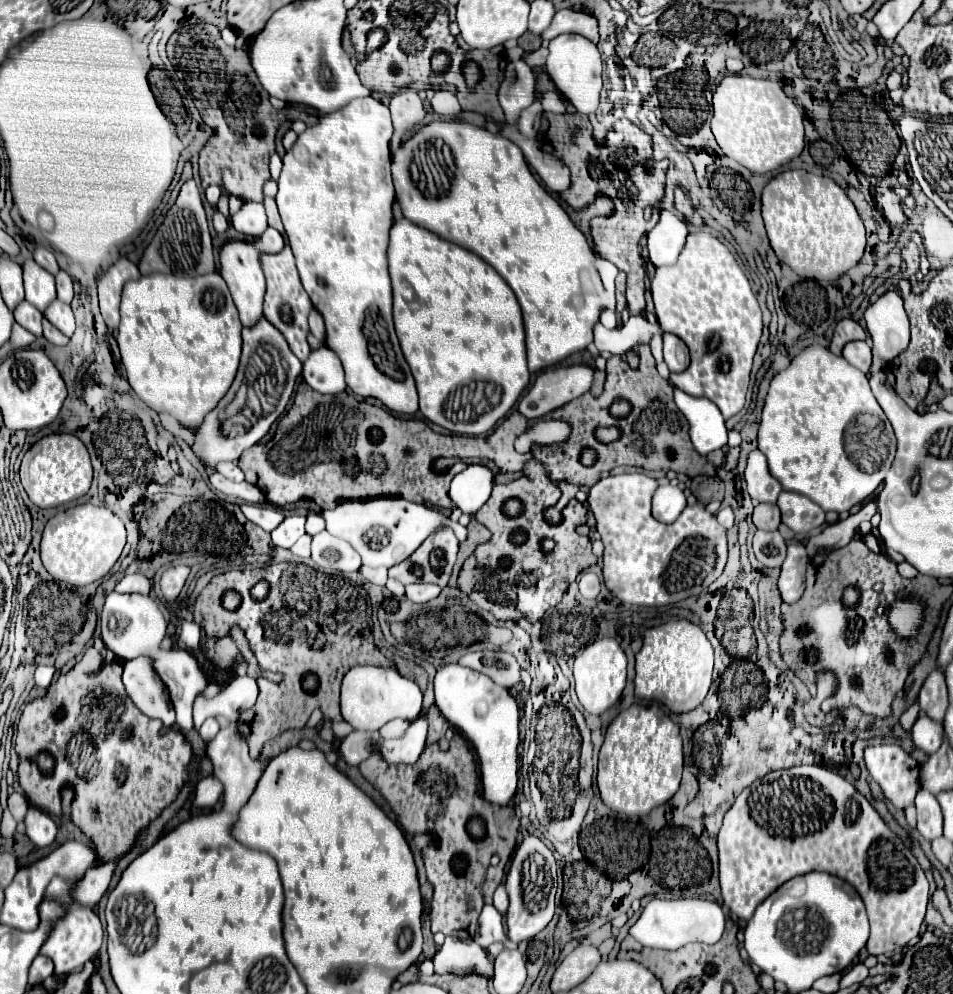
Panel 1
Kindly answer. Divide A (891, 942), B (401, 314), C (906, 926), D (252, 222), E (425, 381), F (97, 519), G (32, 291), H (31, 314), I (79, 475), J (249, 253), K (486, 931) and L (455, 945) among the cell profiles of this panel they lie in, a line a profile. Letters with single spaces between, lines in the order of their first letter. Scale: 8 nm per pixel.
A C
B E
D
F
G
H
I
J
K
L

